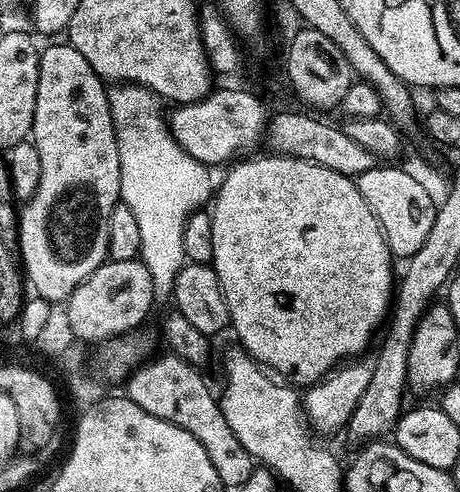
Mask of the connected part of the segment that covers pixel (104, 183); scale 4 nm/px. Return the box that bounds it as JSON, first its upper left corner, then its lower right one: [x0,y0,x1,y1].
[17,43,120,303]

